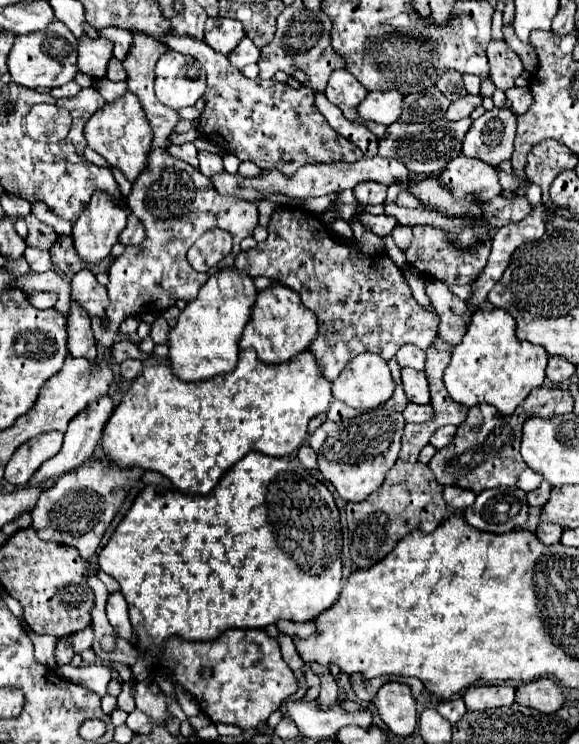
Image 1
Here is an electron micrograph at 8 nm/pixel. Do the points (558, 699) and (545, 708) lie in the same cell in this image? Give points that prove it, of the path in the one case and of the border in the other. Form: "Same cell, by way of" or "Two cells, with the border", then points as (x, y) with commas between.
Same cell, by way of (551, 706)

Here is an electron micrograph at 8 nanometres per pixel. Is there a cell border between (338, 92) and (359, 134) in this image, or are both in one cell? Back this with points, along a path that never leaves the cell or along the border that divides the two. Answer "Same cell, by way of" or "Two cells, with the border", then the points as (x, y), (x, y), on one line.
Two cells, with the border (324, 91), (327, 94), (328, 100), (331, 100), (332, 104), (340, 108), (341, 113), (344, 113), (346, 118), (364, 123)

